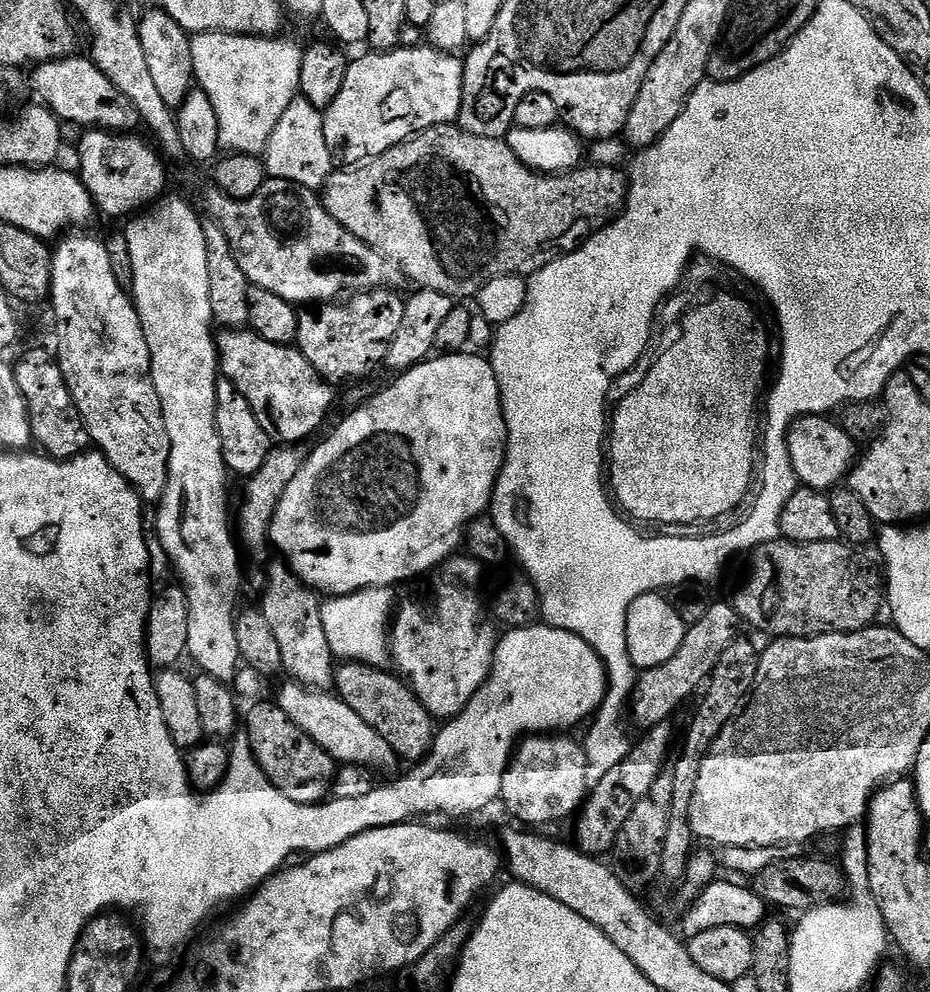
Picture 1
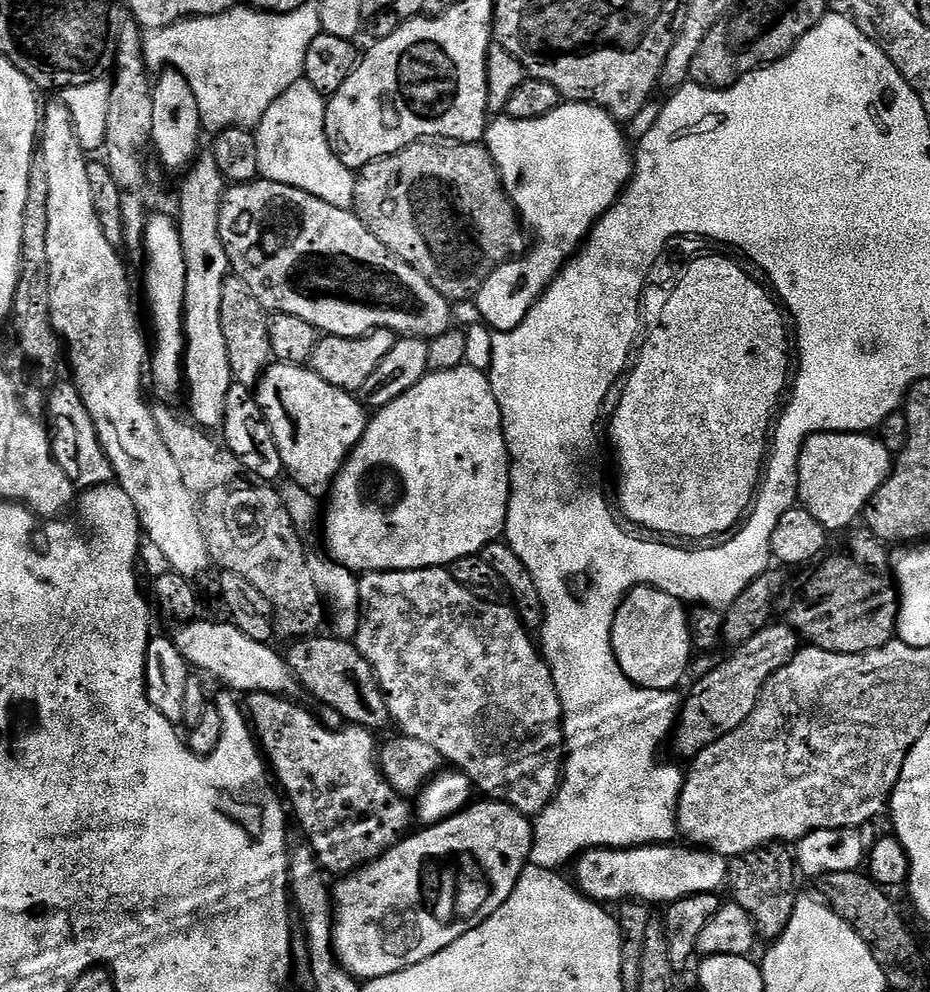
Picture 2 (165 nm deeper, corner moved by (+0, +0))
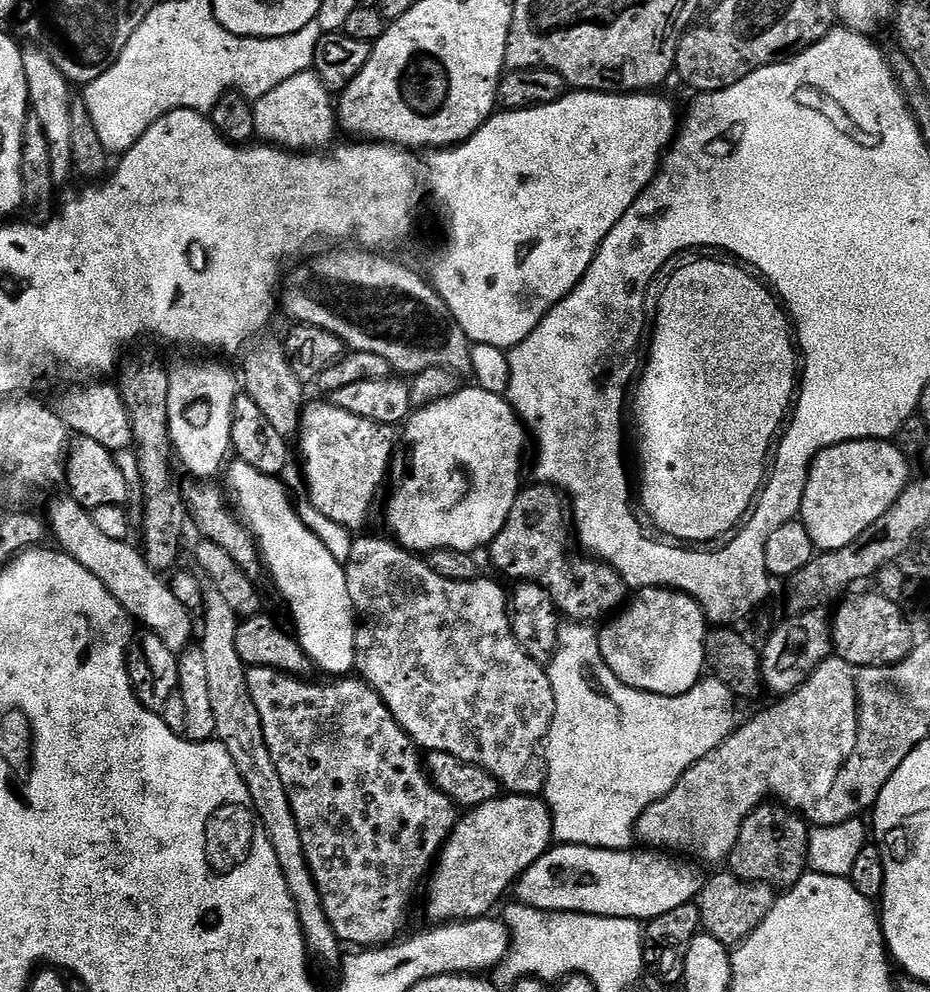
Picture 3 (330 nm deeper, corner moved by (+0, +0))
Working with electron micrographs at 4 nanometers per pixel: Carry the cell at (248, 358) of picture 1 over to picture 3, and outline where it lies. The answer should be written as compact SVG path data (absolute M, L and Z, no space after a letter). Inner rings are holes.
M325 402L325 404L309 403L304 409L304 416L300 419L300 452L305 456L302 460L304 483L308 486L308 500L326 514L338 526L349 530L360 530L368 520L372 512L372 503L380 492L380 487L385 487L393 467L392 451L398 448L398 432L391 424L379 424L370 418L362 418L356 414L350 414L350 410L342 410L337 404Z

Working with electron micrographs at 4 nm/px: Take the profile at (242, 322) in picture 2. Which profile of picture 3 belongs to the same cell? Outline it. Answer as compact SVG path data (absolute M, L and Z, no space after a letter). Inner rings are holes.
M279 339L259 344L257 343L243 357L245 358L244 376L242 372L243 395L254 398L258 410L262 410L262 414L273 424L274 430L278 430L278 434L282 434L285 438L295 437L300 431L300 419L304 416L306 407L305 385L301 384L298 378L294 378L294 370L290 370L290 362Z

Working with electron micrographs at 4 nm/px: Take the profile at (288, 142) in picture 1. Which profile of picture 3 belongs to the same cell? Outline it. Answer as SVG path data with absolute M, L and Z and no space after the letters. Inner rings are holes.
M315 71L296 74L253 103L256 136L265 143L298 152L323 149L338 130L335 105L330 99L331 93Z

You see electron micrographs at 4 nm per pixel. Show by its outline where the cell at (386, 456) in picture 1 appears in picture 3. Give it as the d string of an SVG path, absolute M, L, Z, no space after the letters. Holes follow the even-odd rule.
M461 386L457 392L450 394L450 398L442 398L438 402L426 405L424 408L416 408L402 425L402 448L405 448L404 464L397 463L390 476L390 488L392 484L392 497L390 497L388 500L388 528L393 532L389 533L391 533L391 535L394 537L396 543L399 544L401 548L406 548L409 552L415 552L417 554L436 552L439 550L439 548L449 548L450 550L458 550L459 552L475 553L477 551L476 548L482 547L483 544L484 547L491 545L492 539L495 538L498 533L500 533L502 526L506 526L506 518L510 514L510 510L516 501L516 495L519 494L522 487L522 481L520 481L520 459L522 459L524 456L524 436L526 440L526 429L520 417L516 415L516 411L512 408L512 405L508 403L507 399L505 399L504 396L499 396L498 394L490 394L486 390L482 390L481 388L475 386L469 386L469 388L468 386Z

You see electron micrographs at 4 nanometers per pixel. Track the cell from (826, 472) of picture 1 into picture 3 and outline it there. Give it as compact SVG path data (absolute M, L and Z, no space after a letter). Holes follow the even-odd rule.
M851 440L824 448L812 460L808 471L806 490L802 494L800 503L799 521L806 526L810 538L816 543L820 552L833 552L842 550L846 546L855 544L860 537L902 494L902 490L908 485L910 473L908 473L909 457L903 456L896 449L895 443L887 440Z

